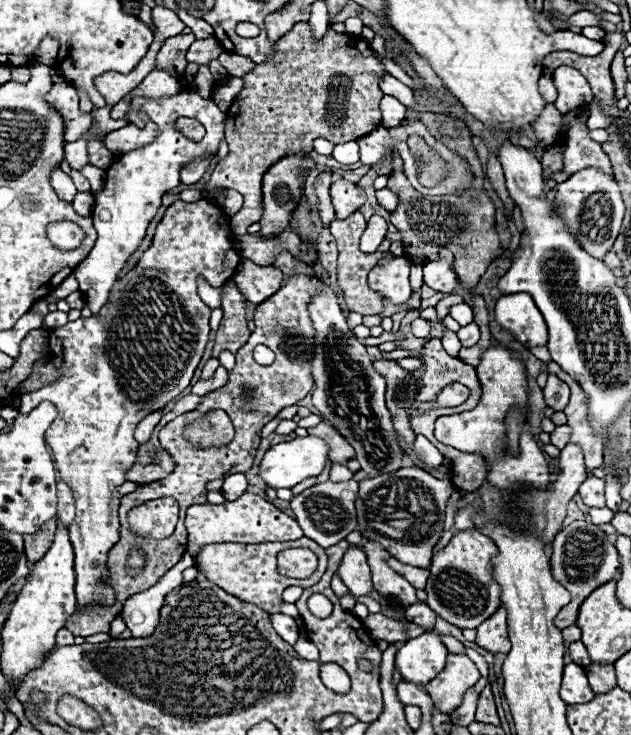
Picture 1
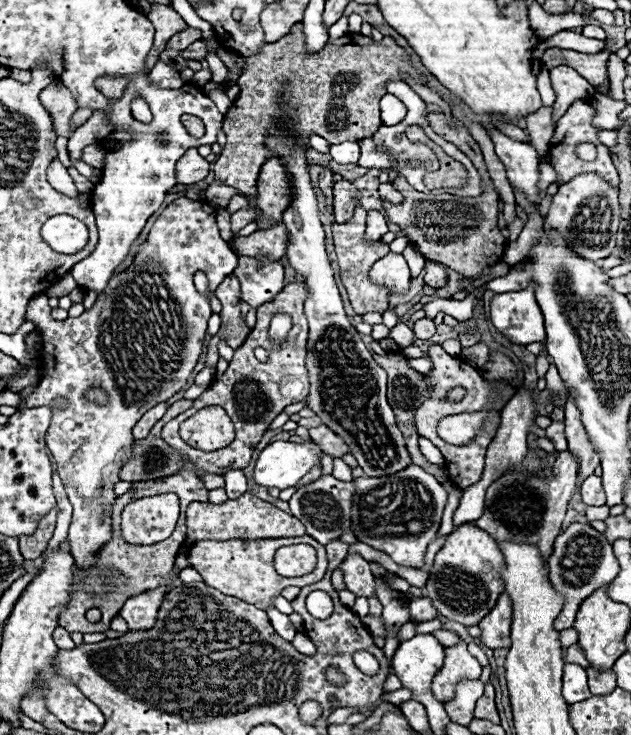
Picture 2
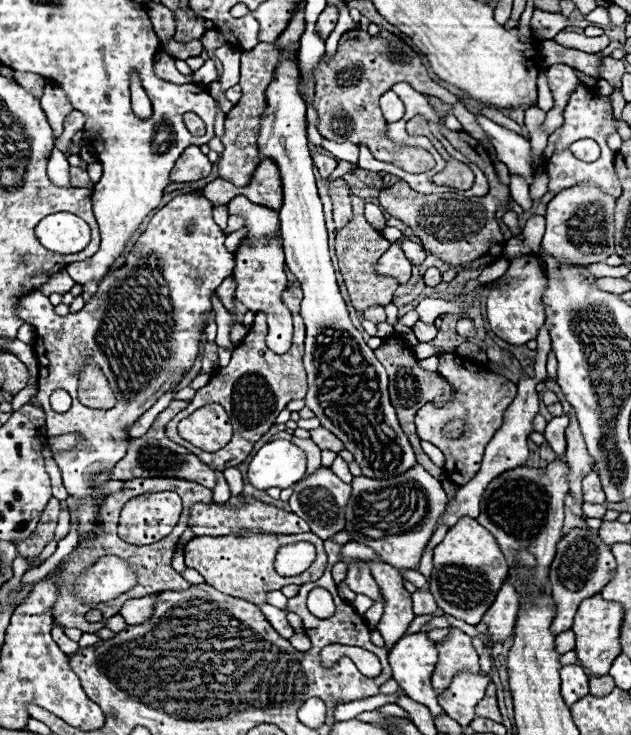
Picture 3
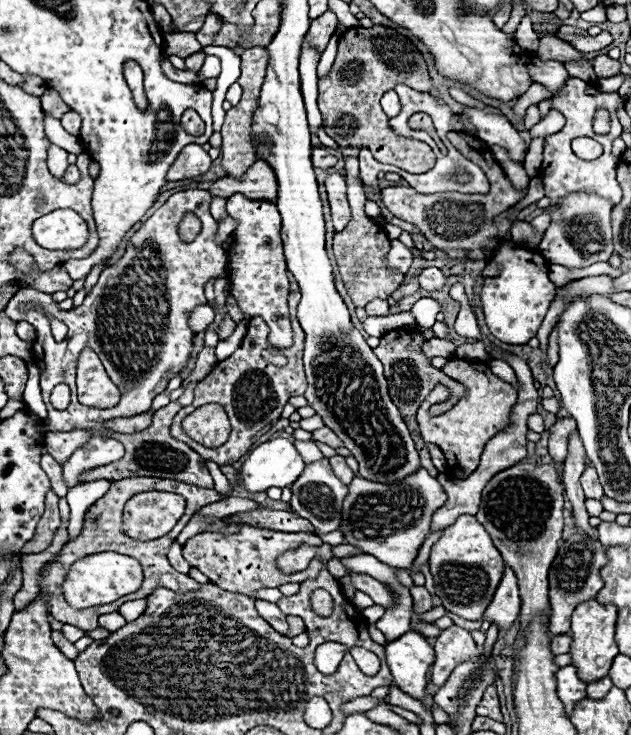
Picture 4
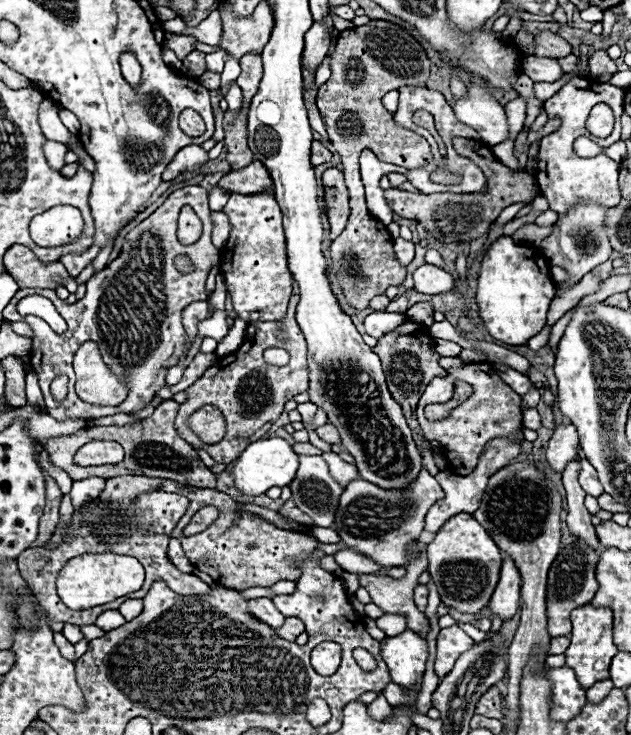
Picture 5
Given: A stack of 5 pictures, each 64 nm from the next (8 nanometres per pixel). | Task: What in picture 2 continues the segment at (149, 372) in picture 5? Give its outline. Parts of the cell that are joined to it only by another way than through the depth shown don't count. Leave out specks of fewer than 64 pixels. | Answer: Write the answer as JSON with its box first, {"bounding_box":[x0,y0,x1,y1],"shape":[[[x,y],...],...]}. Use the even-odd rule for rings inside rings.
{"bounding_box":[26,198,238,570],"shape":[[[178,198],[178,200],[174,200],[174,202],[158,216],[158,220],[154,222],[154,226],[152,226],[152,230],[150,230],[148,240],[140,246],[140,250],[138,250],[138,254],[136,254],[132,266],[130,266],[126,272],[116,274],[116,276],[108,282],[106,296],[102,294],[102,296],[98,298],[98,302],[92,306],[90,312],[84,312],[84,314],[78,316],[78,318],[68,318],[68,320],[64,320],[64,322],[58,322],[58,320],[52,320],[52,318],[50,318],[52,308],[48,306],[46,294],[40,294],[40,296],[36,296],[36,298],[30,300],[30,304],[28,304],[28,308],[26,308],[26,318],[32,320],[32,322],[36,322],[36,328],[40,328],[40,332],[42,332],[42,336],[44,336],[44,352],[46,352],[48,356],[52,356],[52,362],[48,364],[50,370],[46,372],[46,376],[42,378],[42,382],[36,386],[36,390],[34,390],[30,396],[26,396],[26,408],[32,408],[32,406],[54,406],[54,400],[56,400],[56,398],[64,398],[64,400],[66,400],[66,408],[64,408],[64,410],[52,408],[52,422],[50,422],[50,428],[48,428],[48,432],[46,432],[46,442],[48,442],[48,448],[50,448],[52,456],[54,456],[56,472],[60,474],[60,478],[62,478],[62,482],[64,482],[64,486],[66,486],[68,498],[70,498],[70,502],[72,502],[72,506],[74,506],[74,516],[72,516],[72,524],[70,524],[70,532],[68,532],[68,542],[70,542],[70,552],[72,552],[72,556],[74,556],[74,560],[76,560],[78,570],[90,568],[90,566],[96,562],[96,552],[98,552],[108,540],[112,540],[112,524],[110,524],[110,518],[106,518],[106,514],[108,514],[108,508],[110,508],[110,504],[112,504],[110,500],[114,500],[116,496],[108,498],[108,494],[112,494],[114,484],[120,482],[120,478],[118,478],[120,468],[124,466],[124,462],[128,462],[128,460],[132,458],[132,446],[134,446],[132,428],[134,428],[134,424],[136,424],[150,408],[158,406],[160,402],[170,400],[170,398],[188,382],[188,378],[190,378],[190,374],[192,374],[192,370],[194,370],[194,366],[196,366],[196,362],[198,362],[198,358],[200,358],[200,354],[202,354],[204,336],[206,336],[206,330],[208,330],[208,318],[212,316],[212,310],[210,310],[208,298],[202,296],[202,294],[198,294],[196,288],[194,288],[194,282],[192,282],[194,272],[202,270],[202,272],[208,276],[208,288],[210,288],[210,290],[216,290],[216,286],[218,286],[226,276],[230,276],[236,266],[238,266],[238,254],[228,246],[228,242],[226,242],[226,240],[220,236],[220,232],[218,232],[218,226],[216,226],[216,208],[208,206],[206,200],[196,200],[196,202],[194,202],[194,200],[188,200],[188,198]],[[92,386],[98,386],[98,388],[102,388],[102,390],[108,394],[108,402],[106,402],[104,406],[86,400],[86,392],[88,392]]]}

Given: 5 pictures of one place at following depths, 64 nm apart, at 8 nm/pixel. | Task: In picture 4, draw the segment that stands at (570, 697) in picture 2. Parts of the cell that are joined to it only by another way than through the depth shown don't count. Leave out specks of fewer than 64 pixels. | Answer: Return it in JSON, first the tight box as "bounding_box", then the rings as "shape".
{"bounding_box":[556,664,586,716],"shape":[[[572,664],[560,668],[556,672],[556,680],[558,680],[558,696],[564,702],[566,716],[570,716],[574,704],[586,696],[586,682],[578,678],[578,670]]]}

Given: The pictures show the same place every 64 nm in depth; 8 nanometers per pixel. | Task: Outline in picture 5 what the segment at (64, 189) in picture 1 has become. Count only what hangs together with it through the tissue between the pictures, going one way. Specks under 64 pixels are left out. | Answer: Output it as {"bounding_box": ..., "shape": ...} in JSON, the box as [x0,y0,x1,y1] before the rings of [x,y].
{"bounding_box":[44,142,68,170],"shape":[[[46,142],[44,144],[44,154],[48,158],[48,164],[54,168],[54,170],[62,170],[64,168],[64,156],[66,156],[68,148],[64,144],[56,144],[56,142]]]}

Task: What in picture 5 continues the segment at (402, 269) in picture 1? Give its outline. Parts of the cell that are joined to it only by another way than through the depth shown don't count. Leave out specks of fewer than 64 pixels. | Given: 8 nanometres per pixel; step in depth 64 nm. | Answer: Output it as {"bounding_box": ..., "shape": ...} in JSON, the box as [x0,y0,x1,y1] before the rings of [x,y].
{"bounding_box":[394,238,414,266],"shape":[[[394,238],[394,254],[402,266],[408,266],[414,258],[414,242],[408,242],[404,238]]]}

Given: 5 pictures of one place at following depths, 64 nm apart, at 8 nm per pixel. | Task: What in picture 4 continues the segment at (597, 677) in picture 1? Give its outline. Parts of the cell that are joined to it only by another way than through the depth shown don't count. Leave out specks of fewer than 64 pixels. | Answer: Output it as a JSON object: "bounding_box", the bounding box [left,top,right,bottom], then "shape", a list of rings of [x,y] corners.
{"bounding_box":[588,676,612,700],"shape":[[[604,676],[604,678],[588,684],[588,698],[600,700],[600,698],[604,698],[610,692],[610,688],[612,688],[612,680],[608,676]]]}

